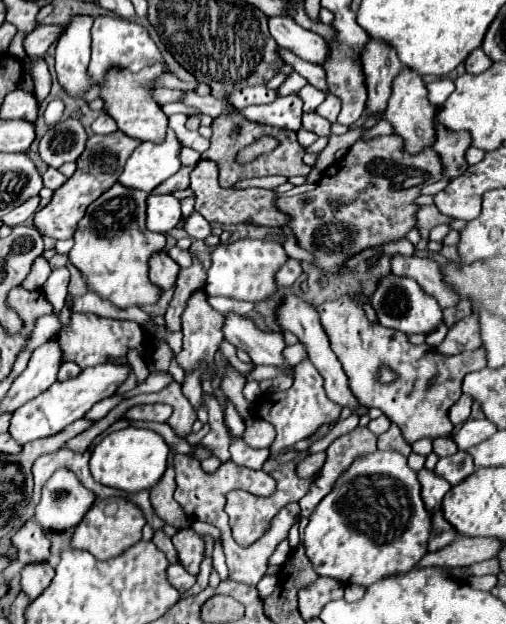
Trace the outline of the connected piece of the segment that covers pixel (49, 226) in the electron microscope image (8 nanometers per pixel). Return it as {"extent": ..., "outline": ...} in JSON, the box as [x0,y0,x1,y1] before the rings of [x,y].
{"extent":[35,130,139,240],"outline":[[[119,130],[109,136],[91,136],[87,140],[87,148],[83,150],[83,154],[77,160],[75,174],[59,190],[55,190],[51,202],[35,214],[35,228],[39,230],[39,234],[51,236],[55,240],[73,238],[77,222],[85,216],[87,206],[91,202],[95,202],[105,190],[109,190],[117,182],[127,158],[137,148],[137,144],[139,144],[137,140],[127,138],[127,134],[123,134]]]}

